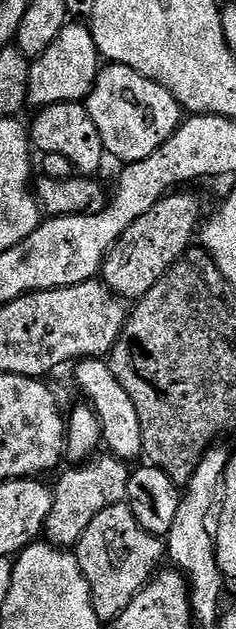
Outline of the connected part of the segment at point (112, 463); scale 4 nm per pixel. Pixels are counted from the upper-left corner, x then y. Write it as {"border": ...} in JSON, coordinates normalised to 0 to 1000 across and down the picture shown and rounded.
{"border":[[[419,722],[381,734],[335,734],[225,769],[225,811],[208,811],[208,824],[182,844],[195,863],[271,874],[314,873],[343,849],[377,838],[377,830],[428,817],[428,811],[462,811],[462,804],[496,804],[538,793],[547,760],[559,746],[525,733],[466,722]]]}

